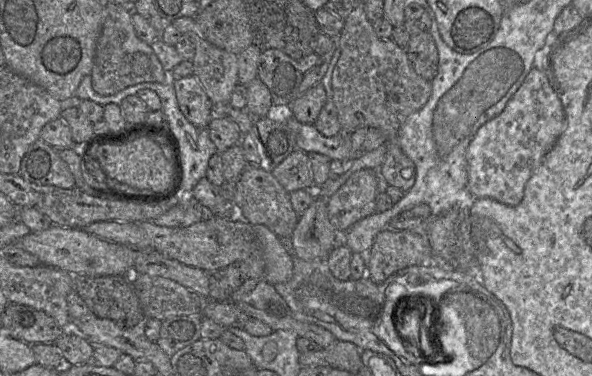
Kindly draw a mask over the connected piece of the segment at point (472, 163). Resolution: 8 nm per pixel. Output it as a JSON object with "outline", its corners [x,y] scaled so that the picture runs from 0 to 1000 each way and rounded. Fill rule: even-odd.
{"outline":[[[899,181],[853,290],[814,332],[796,372],[789,396],[791,521],[796,529],[829,527],[858,548],[873,548],[885,524],[892,479],[954,340],[948,269],[922,197]]]}

